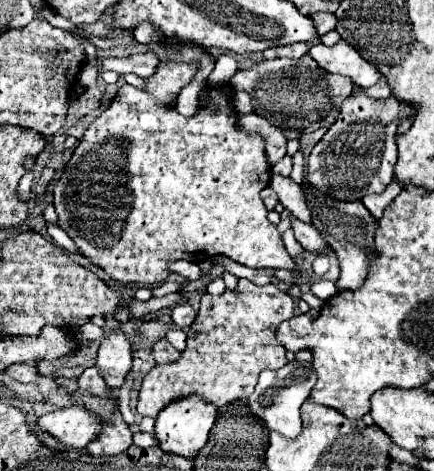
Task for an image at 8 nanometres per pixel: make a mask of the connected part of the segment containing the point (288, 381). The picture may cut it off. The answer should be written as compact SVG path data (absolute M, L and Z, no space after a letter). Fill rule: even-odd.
M297 359L289 361L277 371L261 371L253 395L249 397L249 407L255 417L265 421L265 425L285 437L297 437L301 433L301 405L309 399L313 385L317 383L315 369L305 369Z

